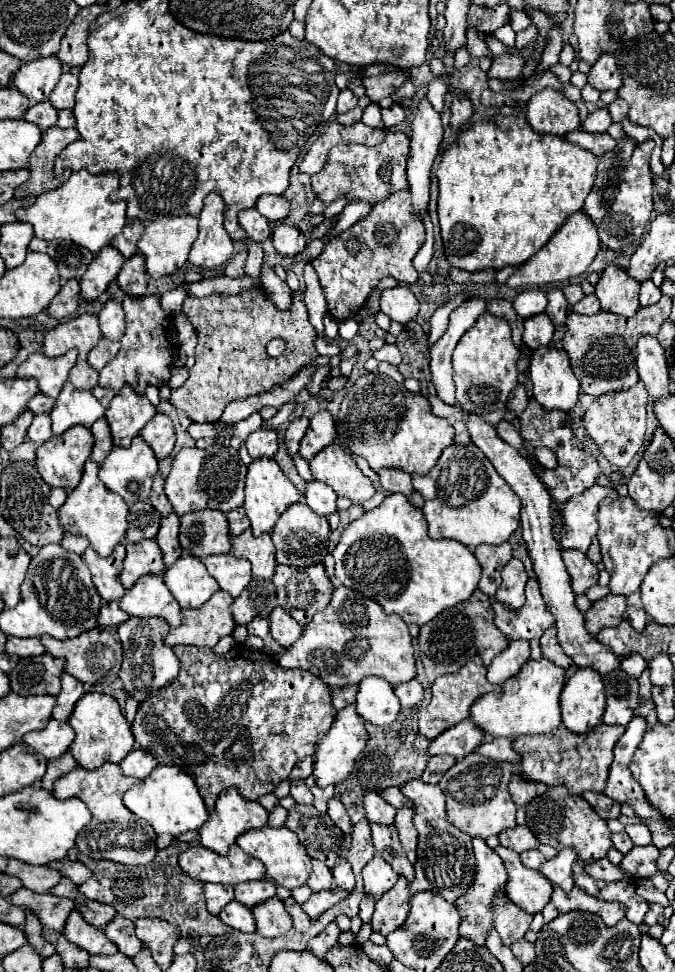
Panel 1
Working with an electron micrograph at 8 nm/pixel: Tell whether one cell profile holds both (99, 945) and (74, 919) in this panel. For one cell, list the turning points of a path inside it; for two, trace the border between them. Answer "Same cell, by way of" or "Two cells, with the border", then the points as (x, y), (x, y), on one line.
Same cell, by way of (89, 932)

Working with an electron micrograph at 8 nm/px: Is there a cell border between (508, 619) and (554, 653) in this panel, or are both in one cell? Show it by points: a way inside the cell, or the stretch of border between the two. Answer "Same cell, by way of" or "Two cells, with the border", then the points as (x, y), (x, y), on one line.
Two cells, with the border (539, 640), (540, 637), (542, 637), (542, 635), (545, 632), (547, 632), (549, 628), (552, 628), (552, 625), (555, 624)

